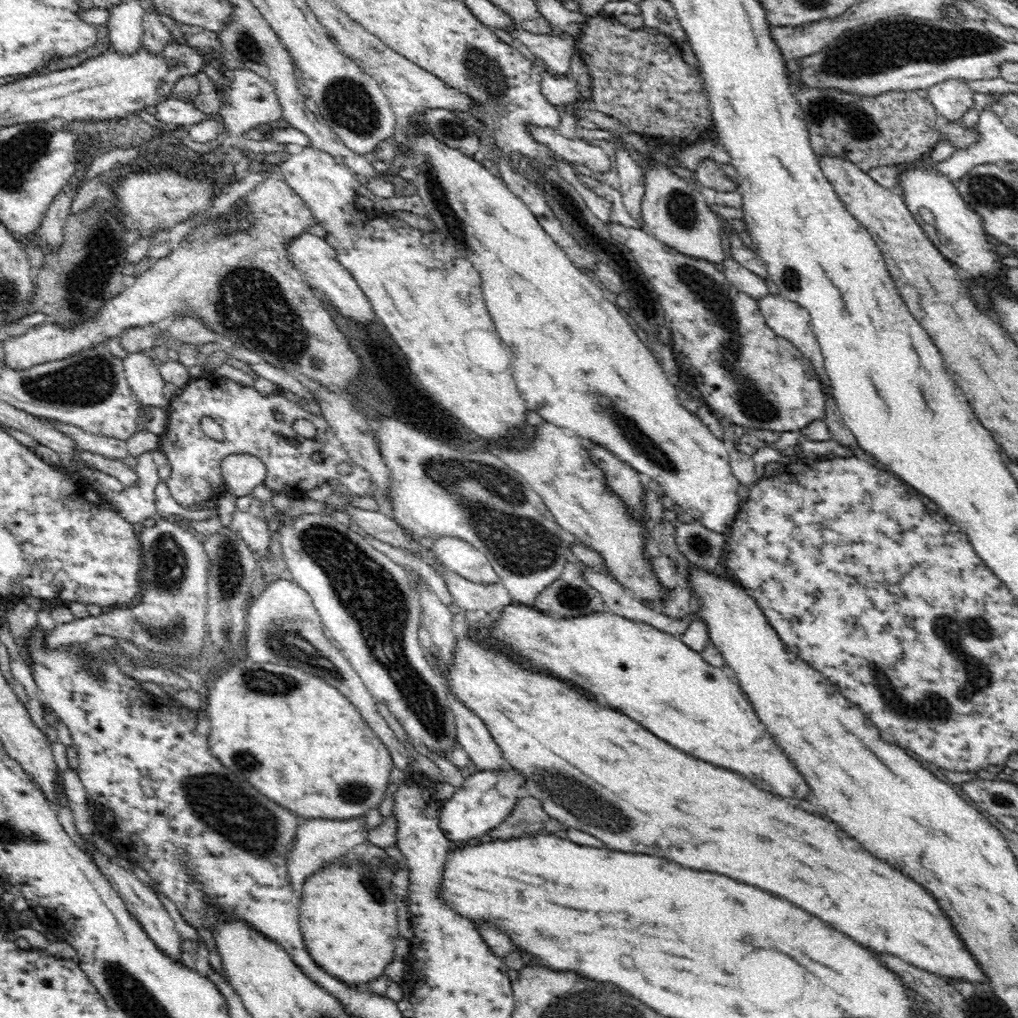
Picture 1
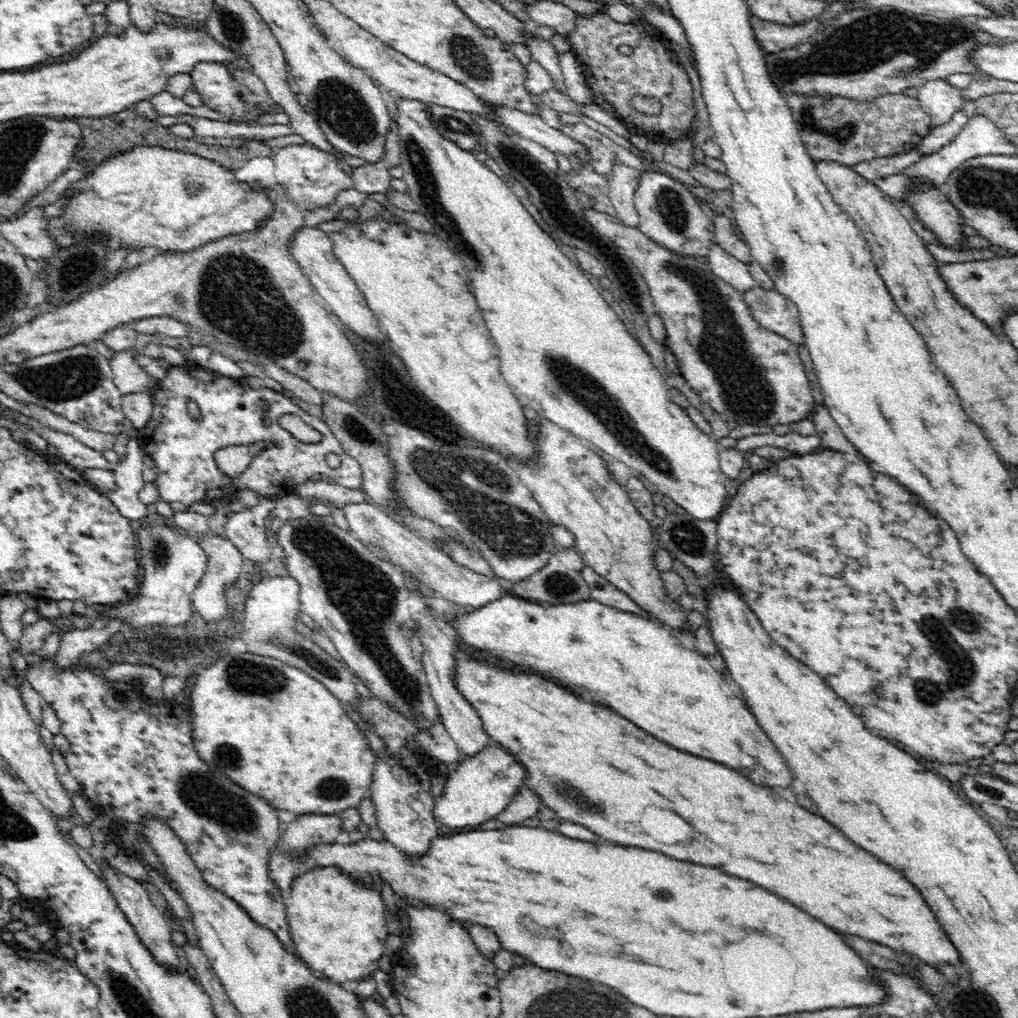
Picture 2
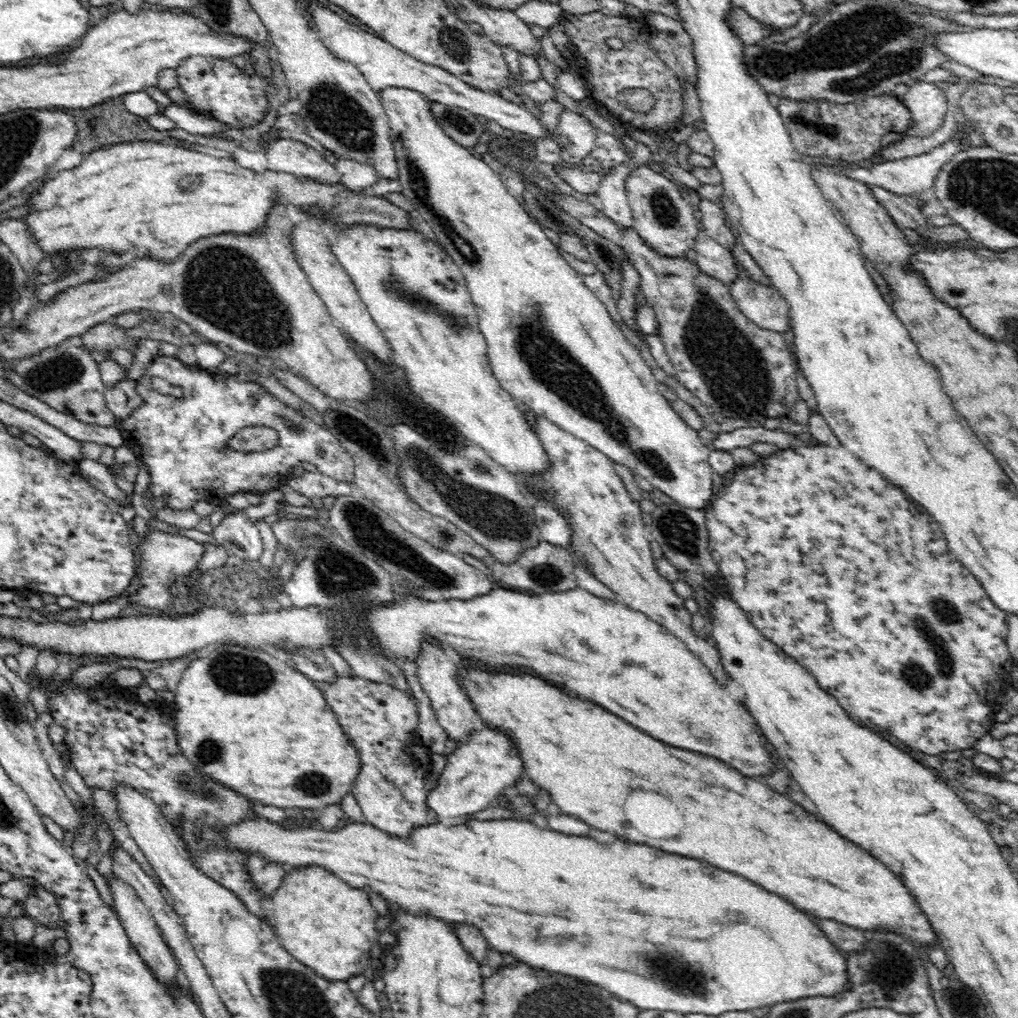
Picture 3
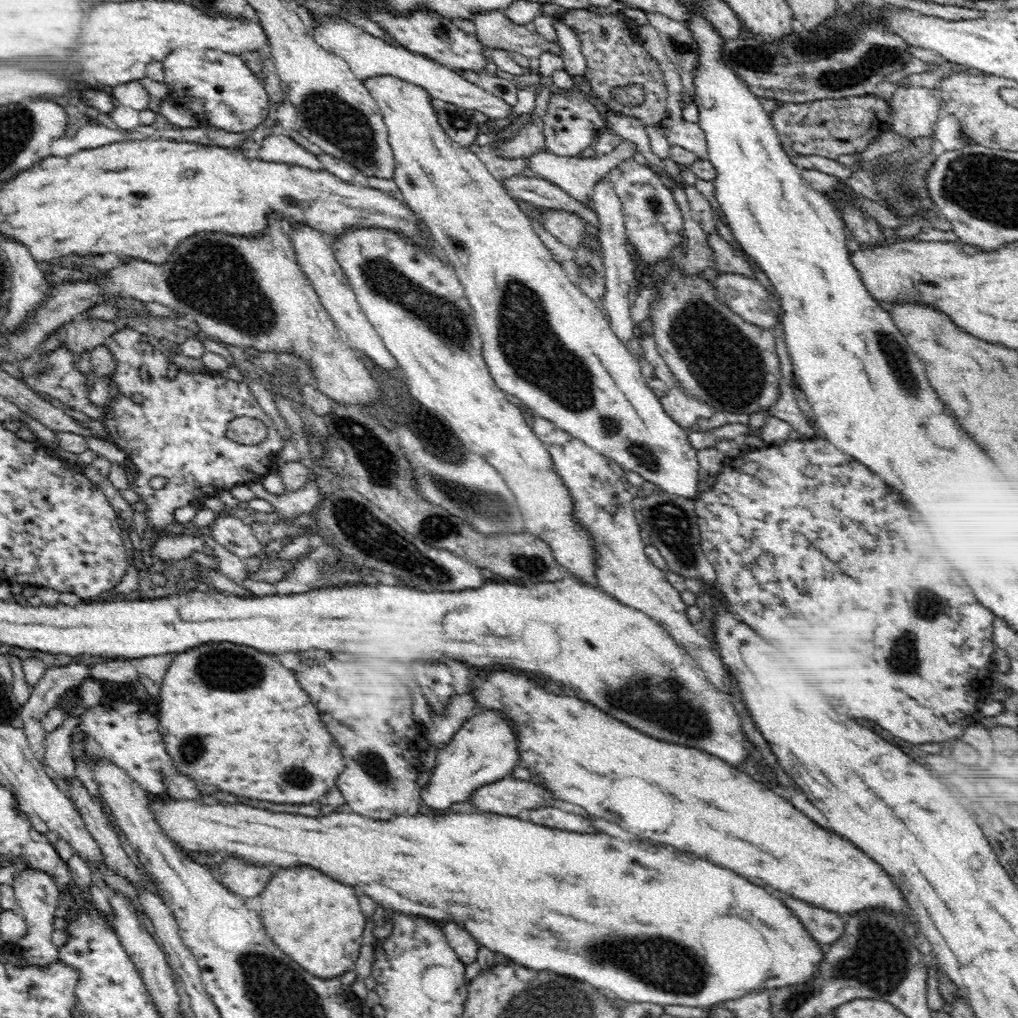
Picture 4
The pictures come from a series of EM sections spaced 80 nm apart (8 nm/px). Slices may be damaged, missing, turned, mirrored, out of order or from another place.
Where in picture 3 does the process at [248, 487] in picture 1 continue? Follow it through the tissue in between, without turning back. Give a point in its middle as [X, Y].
[255, 439]

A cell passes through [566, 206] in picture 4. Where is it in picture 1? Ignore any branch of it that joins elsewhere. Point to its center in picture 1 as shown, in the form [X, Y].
[747, 373]

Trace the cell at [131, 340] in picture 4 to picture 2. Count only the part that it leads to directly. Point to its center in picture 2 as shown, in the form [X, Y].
[196, 413]

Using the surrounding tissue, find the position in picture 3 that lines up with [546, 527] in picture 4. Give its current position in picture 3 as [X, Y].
[546, 527]

